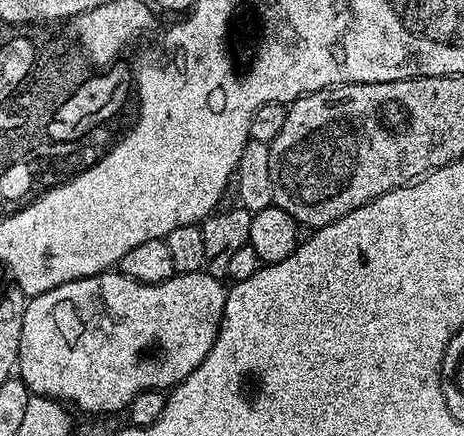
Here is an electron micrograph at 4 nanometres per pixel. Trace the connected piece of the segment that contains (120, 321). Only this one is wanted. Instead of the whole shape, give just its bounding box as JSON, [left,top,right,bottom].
[17,271,228,413]

